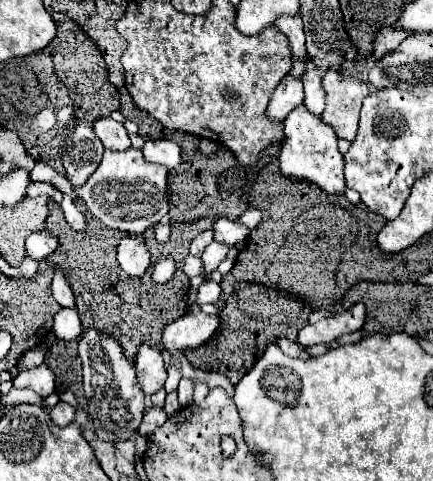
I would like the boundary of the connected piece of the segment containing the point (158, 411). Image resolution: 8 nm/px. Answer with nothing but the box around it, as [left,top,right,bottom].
[140,408,166,438]

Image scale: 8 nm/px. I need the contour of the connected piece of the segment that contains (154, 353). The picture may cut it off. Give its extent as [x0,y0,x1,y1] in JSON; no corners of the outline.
[136,346,166,396]

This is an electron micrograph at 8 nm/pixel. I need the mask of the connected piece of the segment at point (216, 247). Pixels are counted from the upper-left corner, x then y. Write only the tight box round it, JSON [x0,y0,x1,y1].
[192,242,228,288]

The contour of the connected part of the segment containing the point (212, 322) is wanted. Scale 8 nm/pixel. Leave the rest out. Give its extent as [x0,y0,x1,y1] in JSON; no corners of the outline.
[162,306,218,354]

